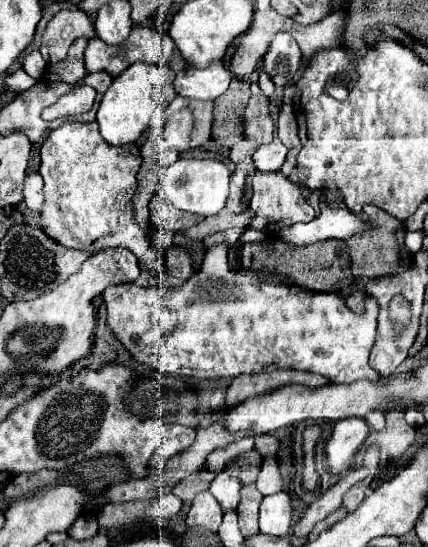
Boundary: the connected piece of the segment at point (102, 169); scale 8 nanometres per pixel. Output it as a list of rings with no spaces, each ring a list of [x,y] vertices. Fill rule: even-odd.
[[[65,122],[53,130],[41,146],[41,176],[45,180],[45,208],[41,212],[43,230],[67,248],[105,250],[123,246],[137,254],[143,266],[149,266],[165,280],[165,266],[159,260],[153,242],[133,224],[131,196],[137,190],[137,170],[141,154],[135,144],[111,146],[101,140],[95,122]]]

